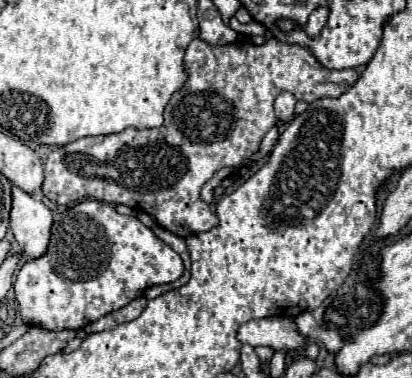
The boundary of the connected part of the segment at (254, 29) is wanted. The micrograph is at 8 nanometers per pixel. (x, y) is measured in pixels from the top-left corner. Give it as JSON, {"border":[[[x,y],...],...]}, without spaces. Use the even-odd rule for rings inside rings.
{"border":[[[231,18],[231,28],[239,34],[245,34],[245,36],[263,36],[265,34],[265,28],[259,24],[259,22],[249,22],[249,24],[239,24],[235,18]]]}

